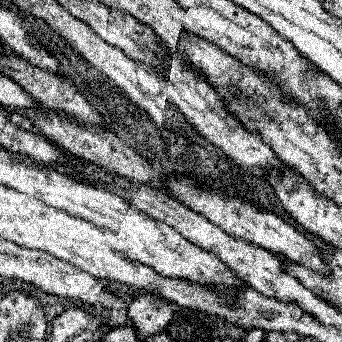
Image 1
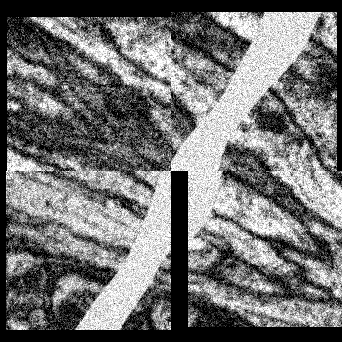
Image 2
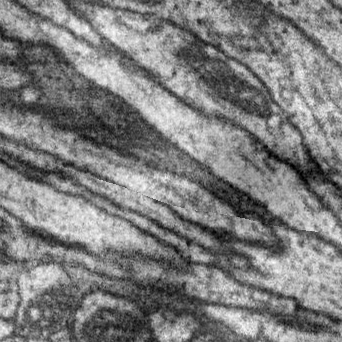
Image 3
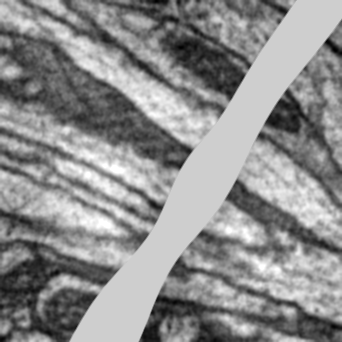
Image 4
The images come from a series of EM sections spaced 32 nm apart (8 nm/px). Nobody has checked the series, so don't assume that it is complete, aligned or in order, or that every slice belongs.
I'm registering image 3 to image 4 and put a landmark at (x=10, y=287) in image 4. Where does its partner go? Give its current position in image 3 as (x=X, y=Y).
(x=47, y=308)

